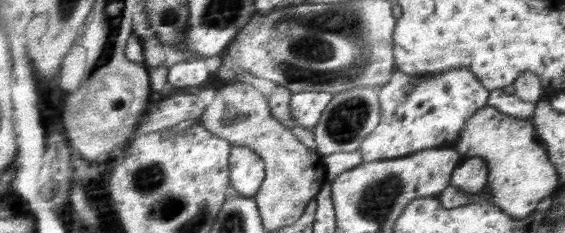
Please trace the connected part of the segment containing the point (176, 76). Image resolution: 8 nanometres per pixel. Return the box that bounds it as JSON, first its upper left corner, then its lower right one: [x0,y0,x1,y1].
[167,60,212,88]

